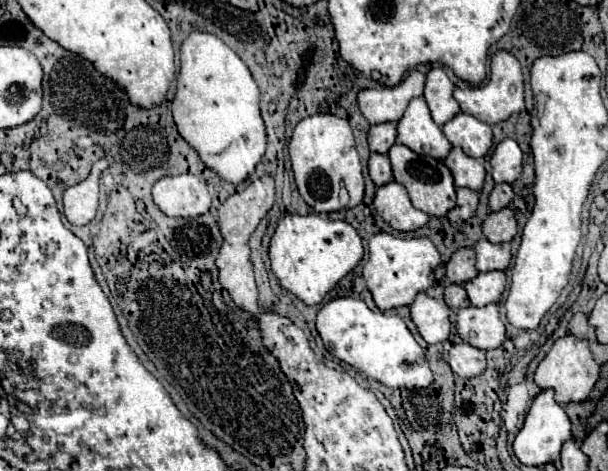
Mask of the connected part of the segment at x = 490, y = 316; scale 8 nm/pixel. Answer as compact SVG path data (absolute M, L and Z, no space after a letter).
M495 303L485 307L465 307L457 313L457 335L477 347L477 349L495 349L505 339L505 325L499 317L499 307Z

